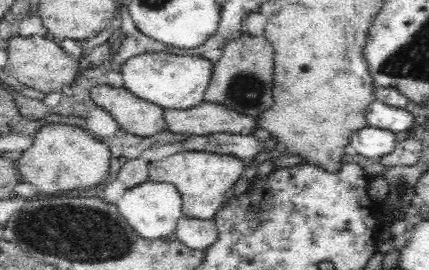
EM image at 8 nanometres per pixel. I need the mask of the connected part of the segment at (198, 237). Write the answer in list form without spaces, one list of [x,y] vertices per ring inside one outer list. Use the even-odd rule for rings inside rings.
[[[182,216],[174,231],[182,244],[193,250],[204,250],[216,241],[217,229],[212,220],[199,220]]]

